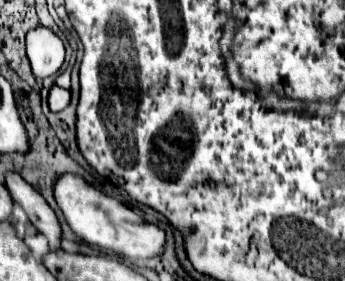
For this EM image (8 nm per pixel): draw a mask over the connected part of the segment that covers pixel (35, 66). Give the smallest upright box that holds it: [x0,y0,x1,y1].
[26,26,66,78]

